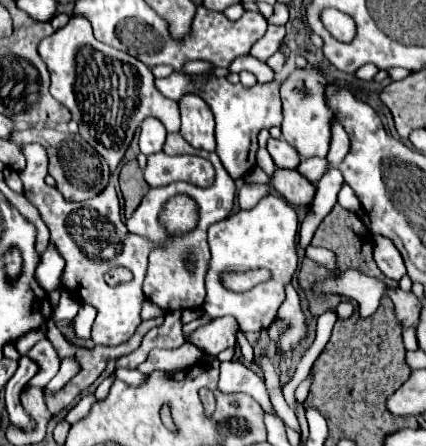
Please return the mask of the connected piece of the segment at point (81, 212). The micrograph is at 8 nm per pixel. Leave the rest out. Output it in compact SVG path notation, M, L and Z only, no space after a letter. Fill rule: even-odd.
M33 143L25 145L23 153L27 157L27 167L19 173L23 181L23 195L39 209L41 219L51 231L51 243L65 259L61 287L75 295L81 303L89 303L97 309L97 317L91 329L91 339L97 345L125 343L141 323L141 307L145 303L141 287L153 243L127 231L119 217L119 199L111 183L105 187L105 191L101 191L101 195L95 195L85 203L69 203L55 187L49 187L43 179L43 169L47 169L47 151ZM113 267L127 267L133 273L133 281L119 287L109 287L105 283L105 273Z

